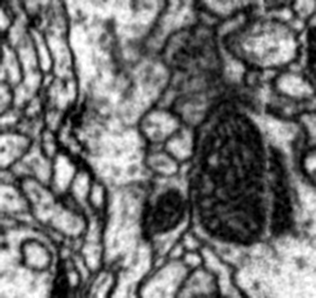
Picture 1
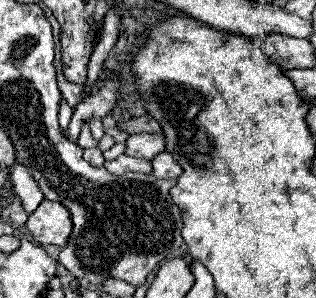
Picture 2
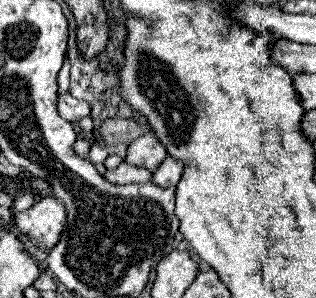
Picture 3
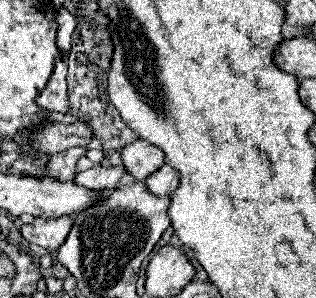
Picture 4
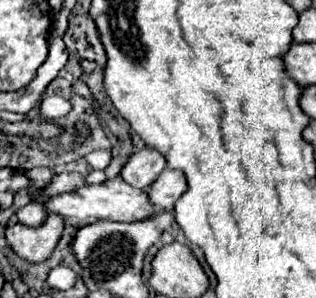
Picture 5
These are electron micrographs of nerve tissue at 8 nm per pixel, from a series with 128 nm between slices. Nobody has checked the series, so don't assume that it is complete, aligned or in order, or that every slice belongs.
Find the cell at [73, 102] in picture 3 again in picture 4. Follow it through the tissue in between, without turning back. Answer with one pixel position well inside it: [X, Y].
[56, 98]

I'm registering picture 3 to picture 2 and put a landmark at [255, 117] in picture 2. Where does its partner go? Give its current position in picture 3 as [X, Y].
[251, 119]

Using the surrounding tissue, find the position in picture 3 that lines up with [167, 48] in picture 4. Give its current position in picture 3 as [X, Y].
[168, 45]

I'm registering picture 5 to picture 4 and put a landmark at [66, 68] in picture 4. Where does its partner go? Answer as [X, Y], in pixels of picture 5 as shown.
[66, 69]

